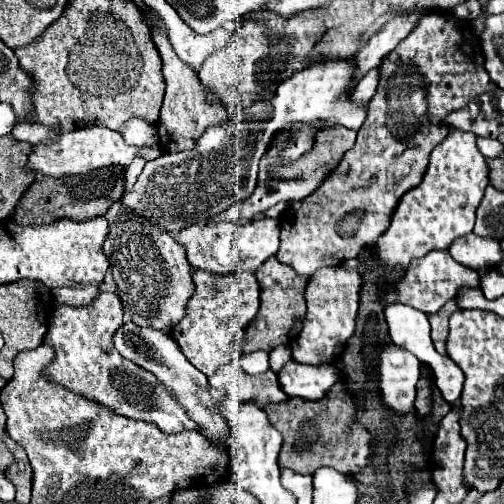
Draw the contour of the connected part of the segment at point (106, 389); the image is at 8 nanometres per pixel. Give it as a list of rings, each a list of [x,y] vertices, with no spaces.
[[[100,293],[88,307],[56,307],[50,323],[46,341],[54,347],[56,357],[46,367],[46,375],[62,383],[64,387],[80,393],[92,401],[102,403],[118,415],[150,421],[158,425],[164,433],[178,433],[182,429],[198,429],[194,421],[190,421],[184,409],[174,401],[174,397],[166,391],[166,387],[148,371],[140,369],[136,363],[124,359],[116,349],[112,335],[124,323],[122,303],[116,293]]]

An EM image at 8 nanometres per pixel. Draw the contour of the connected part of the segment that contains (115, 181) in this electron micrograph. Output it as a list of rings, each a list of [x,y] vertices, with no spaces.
[[[98,169],[94,173],[86,173],[82,177],[40,177],[34,181],[18,203],[12,219],[20,225],[44,225],[56,219],[72,217],[76,221],[90,219],[96,215],[104,215],[114,201],[118,201],[124,193],[126,171],[124,169]]]

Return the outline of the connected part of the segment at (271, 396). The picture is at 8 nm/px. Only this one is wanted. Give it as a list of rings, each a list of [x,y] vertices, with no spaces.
[[[234,359],[226,365],[222,365],[210,379],[210,389],[218,389],[224,393],[224,399],[231,400],[232,404],[250,401],[256,403],[258,407],[264,409],[268,403],[282,403],[288,401],[290,397],[282,391],[278,375],[274,371],[266,371],[262,375],[248,375],[240,363]]]

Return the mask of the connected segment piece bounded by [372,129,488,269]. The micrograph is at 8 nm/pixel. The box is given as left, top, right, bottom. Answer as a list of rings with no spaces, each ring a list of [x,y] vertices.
[[[452,131],[430,155],[428,169],[418,187],[402,195],[388,231],[372,247],[372,259],[380,267],[408,269],[410,261],[430,251],[446,251],[450,243],[468,235],[474,227],[474,213],[488,185],[488,165],[478,153],[476,135]]]

